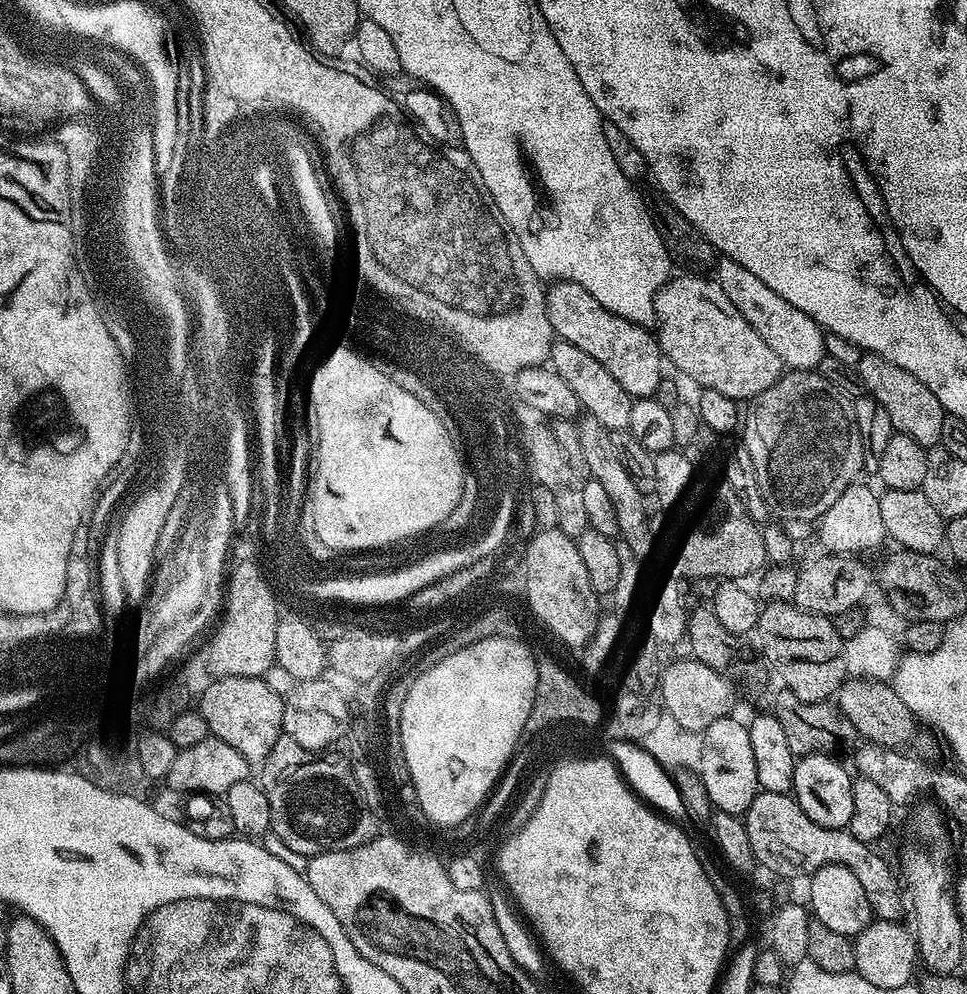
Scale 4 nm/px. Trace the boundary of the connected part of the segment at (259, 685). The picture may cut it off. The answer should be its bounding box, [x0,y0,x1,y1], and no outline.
[204,678,284,766]

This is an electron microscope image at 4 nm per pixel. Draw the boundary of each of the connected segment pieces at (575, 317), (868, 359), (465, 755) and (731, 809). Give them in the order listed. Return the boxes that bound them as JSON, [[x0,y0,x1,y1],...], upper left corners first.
[[546,280,666,398],[855,352,946,449],[401,640,536,825],[698,715,761,817]]

